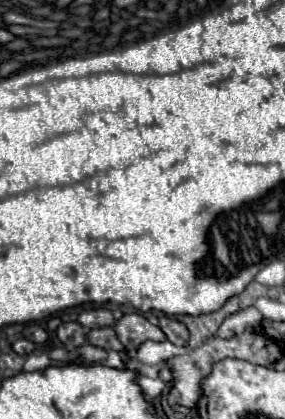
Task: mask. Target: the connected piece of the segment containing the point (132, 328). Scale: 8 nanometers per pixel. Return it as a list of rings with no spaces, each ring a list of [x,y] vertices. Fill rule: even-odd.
[[[124,315],[116,325],[114,331],[118,333],[118,339],[126,347],[128,353],[134,353],[144,341],[164,341],[166,335],[162,333],[160,327],[152,325],[148,319],[142,315]]]

